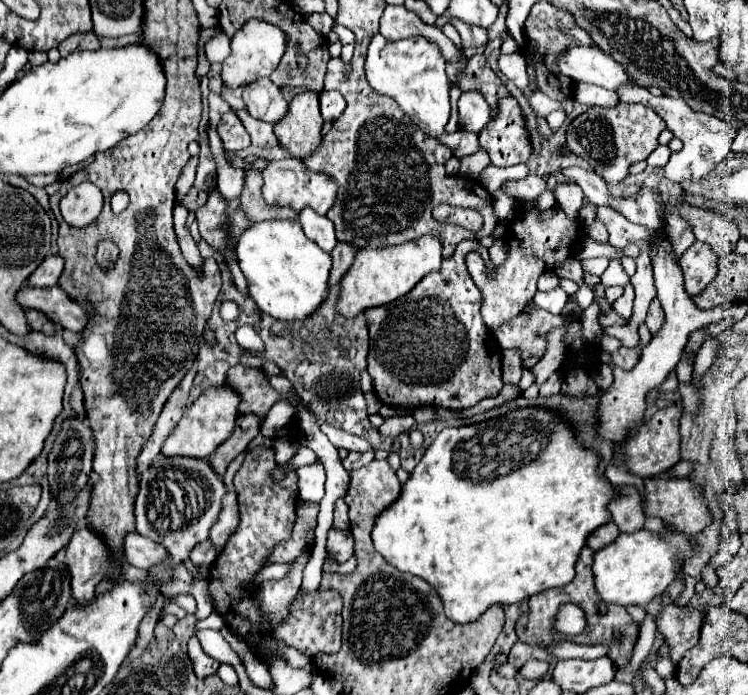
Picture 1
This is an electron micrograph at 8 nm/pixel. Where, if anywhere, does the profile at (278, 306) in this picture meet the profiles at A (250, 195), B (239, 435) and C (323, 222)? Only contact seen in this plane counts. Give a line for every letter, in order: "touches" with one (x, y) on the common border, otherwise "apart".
A: touches (272, 219)
B: apart
C: touches (311, 239)

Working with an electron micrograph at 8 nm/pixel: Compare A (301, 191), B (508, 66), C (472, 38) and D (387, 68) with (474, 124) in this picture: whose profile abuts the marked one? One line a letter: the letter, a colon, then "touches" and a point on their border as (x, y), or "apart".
A: apart
B: apart
C: apart
D: touches (468, 131)

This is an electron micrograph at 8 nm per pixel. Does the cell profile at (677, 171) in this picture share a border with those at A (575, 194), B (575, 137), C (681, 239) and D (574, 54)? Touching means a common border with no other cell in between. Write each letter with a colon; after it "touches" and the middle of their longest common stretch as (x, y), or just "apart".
A: apart
B: touches (637, 102)
C: apart
D: touches (623, 84)

